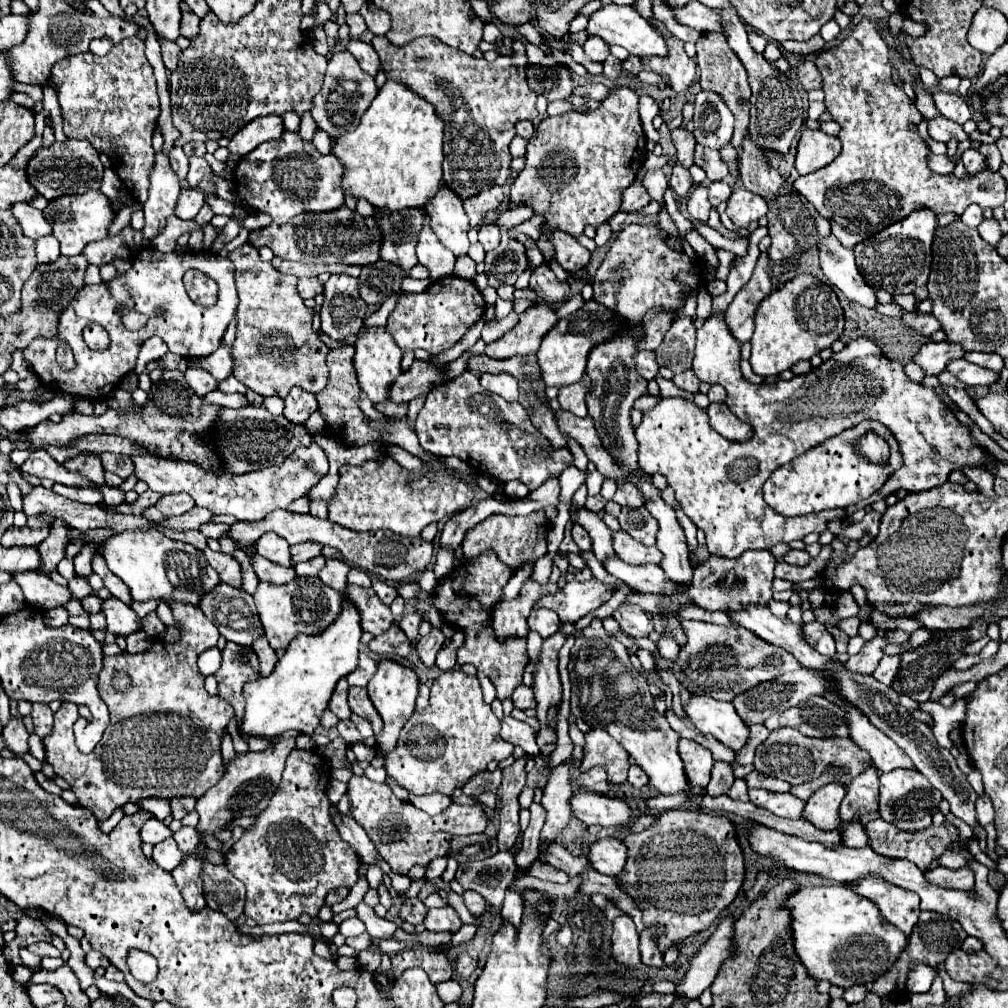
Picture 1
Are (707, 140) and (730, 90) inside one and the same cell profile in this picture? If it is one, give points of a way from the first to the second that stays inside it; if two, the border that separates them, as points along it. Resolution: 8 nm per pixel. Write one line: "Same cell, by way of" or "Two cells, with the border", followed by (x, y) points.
Two cells, with the border (700, 90), (715, 91), (722, 97), (723, 102), (727, 103), (727, 106), (734, 114), (734, 132), (731, 143)

